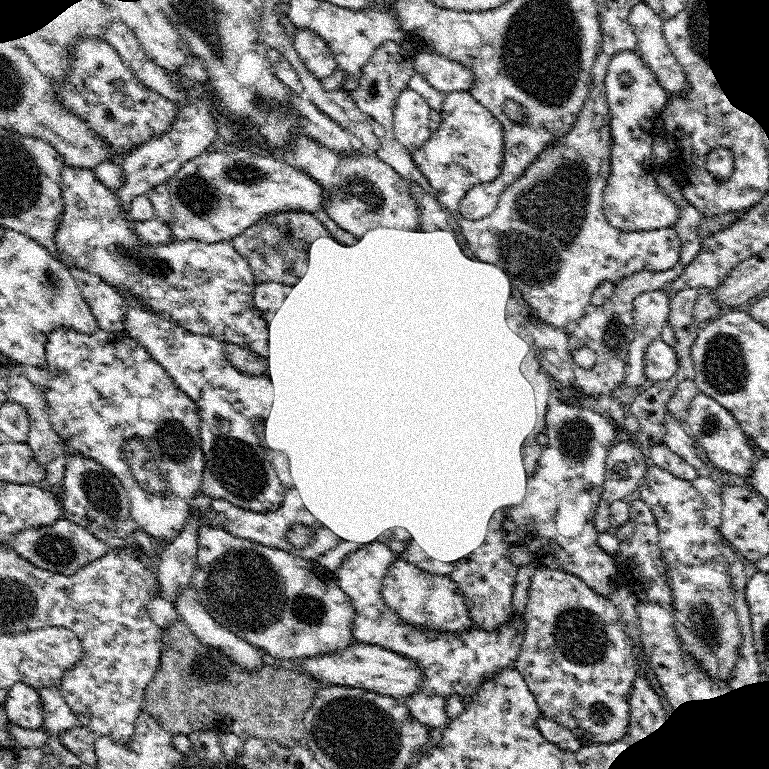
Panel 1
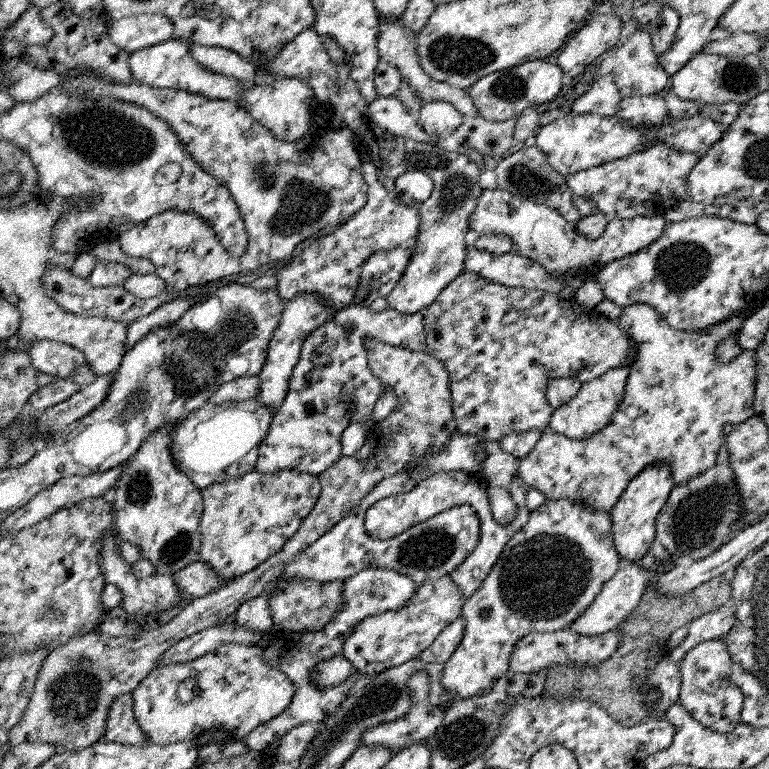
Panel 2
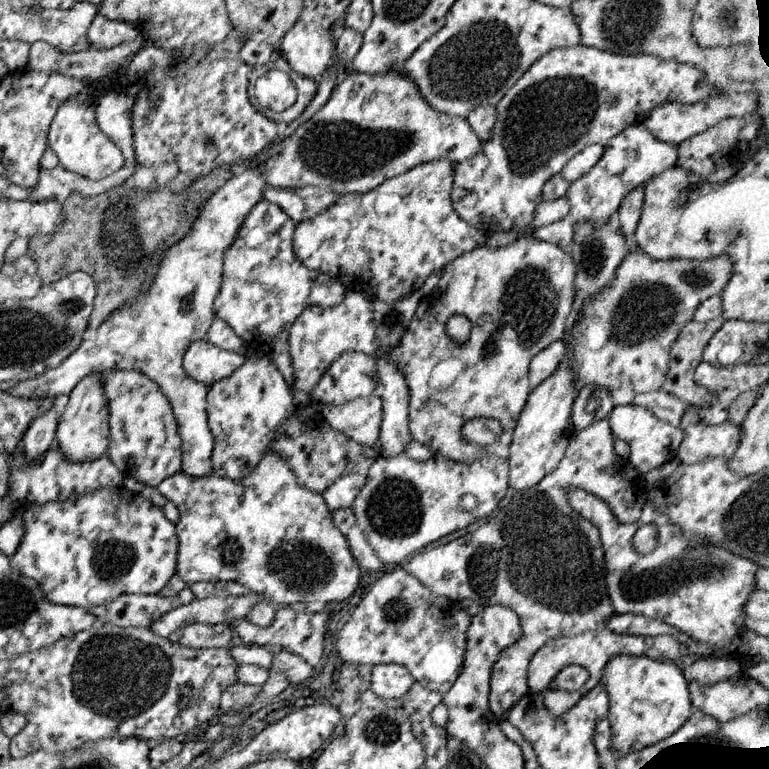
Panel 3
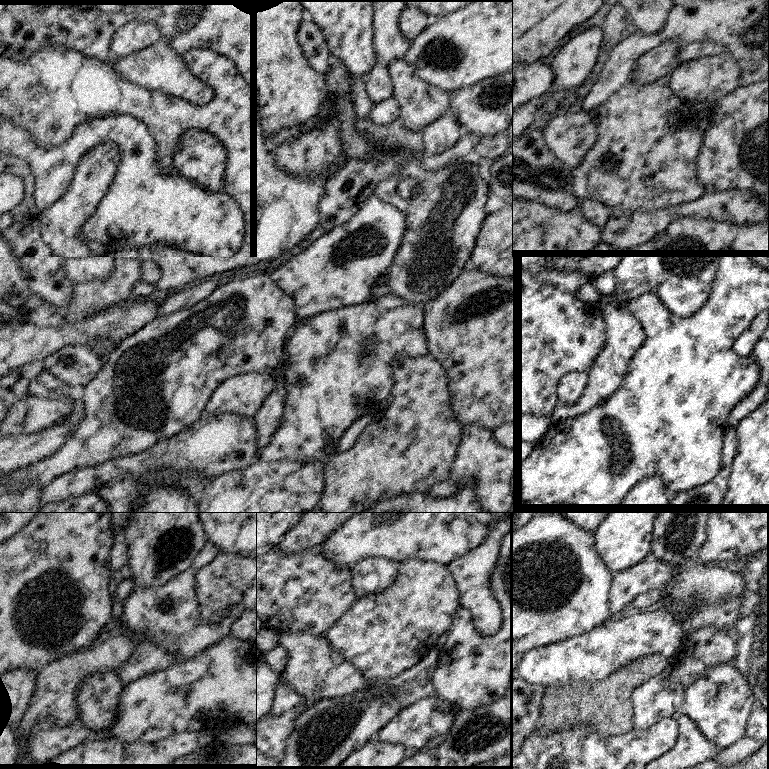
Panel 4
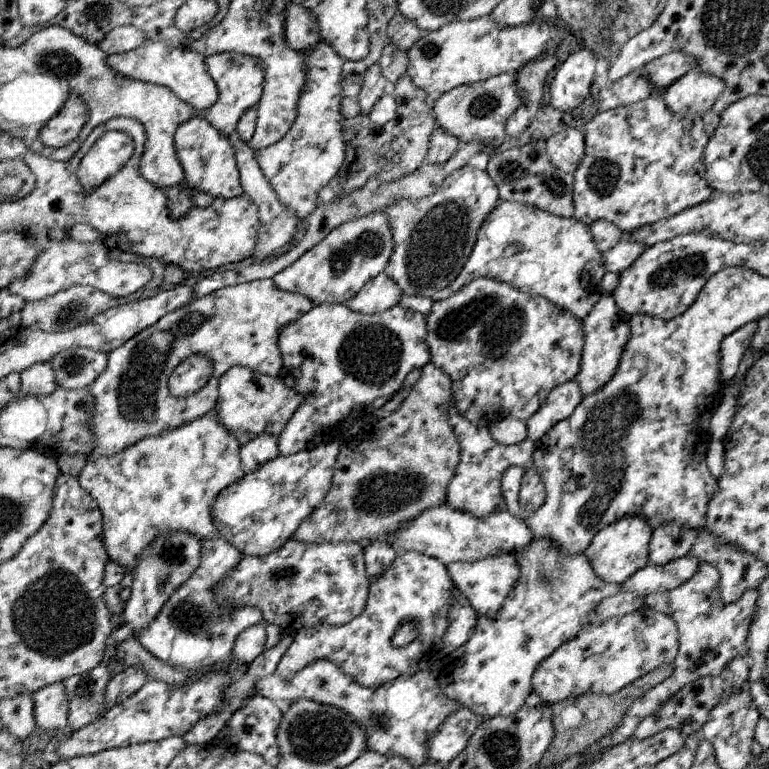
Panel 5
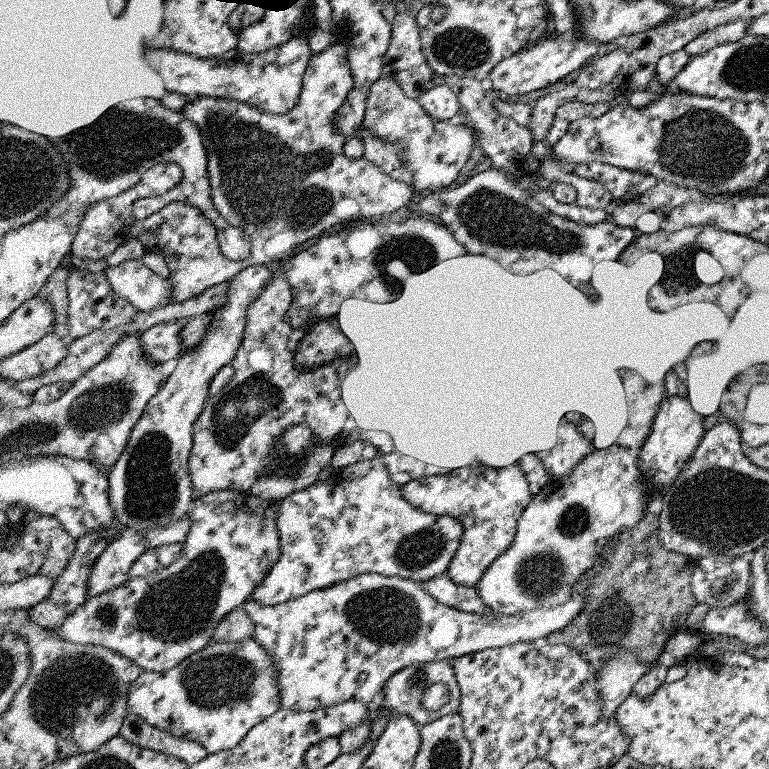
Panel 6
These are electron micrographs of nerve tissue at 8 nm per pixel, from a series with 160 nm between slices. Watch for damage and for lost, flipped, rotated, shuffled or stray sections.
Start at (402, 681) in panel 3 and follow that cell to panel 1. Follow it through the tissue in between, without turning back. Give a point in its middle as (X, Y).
(660, 360)

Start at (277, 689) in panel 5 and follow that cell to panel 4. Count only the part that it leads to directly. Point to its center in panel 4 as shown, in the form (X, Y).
(316, 671)

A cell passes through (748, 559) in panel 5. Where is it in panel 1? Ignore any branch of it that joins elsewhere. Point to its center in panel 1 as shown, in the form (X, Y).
(454, 665)

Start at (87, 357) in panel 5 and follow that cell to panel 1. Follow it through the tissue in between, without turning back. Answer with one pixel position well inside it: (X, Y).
(318, 59)

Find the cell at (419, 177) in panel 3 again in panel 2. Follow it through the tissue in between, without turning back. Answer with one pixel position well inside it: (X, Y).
(433, 550)

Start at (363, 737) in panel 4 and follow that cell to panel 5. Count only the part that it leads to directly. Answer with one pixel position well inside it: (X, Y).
(313, 739)

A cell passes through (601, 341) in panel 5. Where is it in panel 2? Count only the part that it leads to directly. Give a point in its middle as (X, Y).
(584, 416)

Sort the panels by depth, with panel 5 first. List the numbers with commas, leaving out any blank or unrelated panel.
5, 4, 2, 1, 6, 3

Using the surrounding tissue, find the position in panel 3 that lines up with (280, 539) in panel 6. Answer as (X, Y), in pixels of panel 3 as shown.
(455, 212)

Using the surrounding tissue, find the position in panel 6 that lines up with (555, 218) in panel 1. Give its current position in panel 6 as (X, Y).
(273, 174)

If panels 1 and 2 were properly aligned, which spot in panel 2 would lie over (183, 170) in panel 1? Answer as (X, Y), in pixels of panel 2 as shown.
(122, 518)

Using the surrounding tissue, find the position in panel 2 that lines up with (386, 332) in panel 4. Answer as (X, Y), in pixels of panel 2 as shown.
(386, 333)

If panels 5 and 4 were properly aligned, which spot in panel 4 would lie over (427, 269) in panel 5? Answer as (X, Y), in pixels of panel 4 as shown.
(427, 268)

